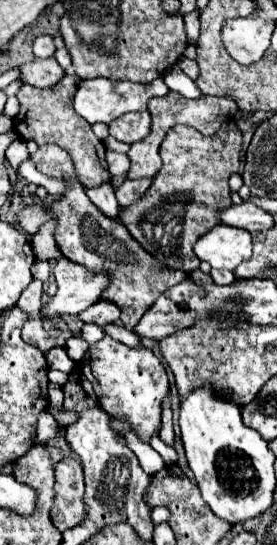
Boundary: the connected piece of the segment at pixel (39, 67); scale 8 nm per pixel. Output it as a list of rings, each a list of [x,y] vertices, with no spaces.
[[[45,58],[45,60],[33,60],[29,64],[19,66],[21,76],[19,80],[23,84],[31,84],[35,88],[51,88],[55,86],[61,76],[65,74],[63,68],[57,64],[55,58]]]

